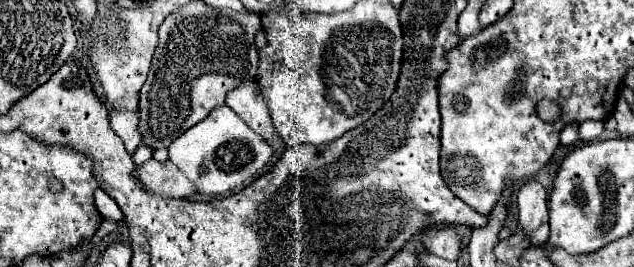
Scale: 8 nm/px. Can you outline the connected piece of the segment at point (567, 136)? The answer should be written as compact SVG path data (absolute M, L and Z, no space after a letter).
M571 123L571 125L567 125L563 131L561 131L561 145L571 145L571 143L575 143L579 139L579 135L577 135L577 123Z

